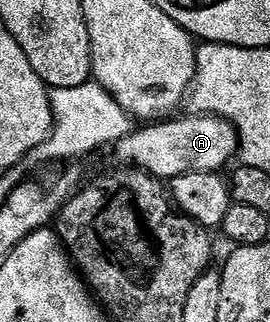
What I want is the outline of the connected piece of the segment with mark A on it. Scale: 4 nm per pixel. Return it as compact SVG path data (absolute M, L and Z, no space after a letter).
M188 114L182 120L177 118L165 118L160 122L150 123L148 126L141 126L141 129L130 131L128 136L116 141L117 156L120 163L125 166L136 166L145 172L151 173L162 182L172 182L179 174L188 172L221 172L224 164L229 159L236 157L239 152L239 141L237 129L229 121L221 116L212 114Z

